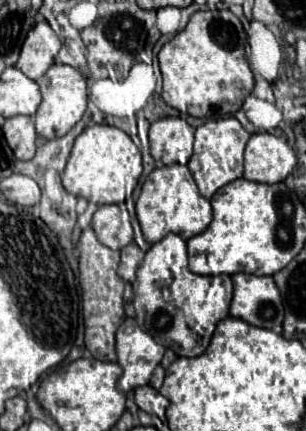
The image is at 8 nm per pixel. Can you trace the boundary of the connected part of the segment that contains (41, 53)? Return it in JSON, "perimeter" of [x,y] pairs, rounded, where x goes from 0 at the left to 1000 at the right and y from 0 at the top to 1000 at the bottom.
{"perimeter":[[[131,49],[92,72],[52,155],[85,179],[118,188],[176,146],[176,128],[190,128],[196,109],[203,100],[190,81],[170,72],[170,63],[150,49]]]}

